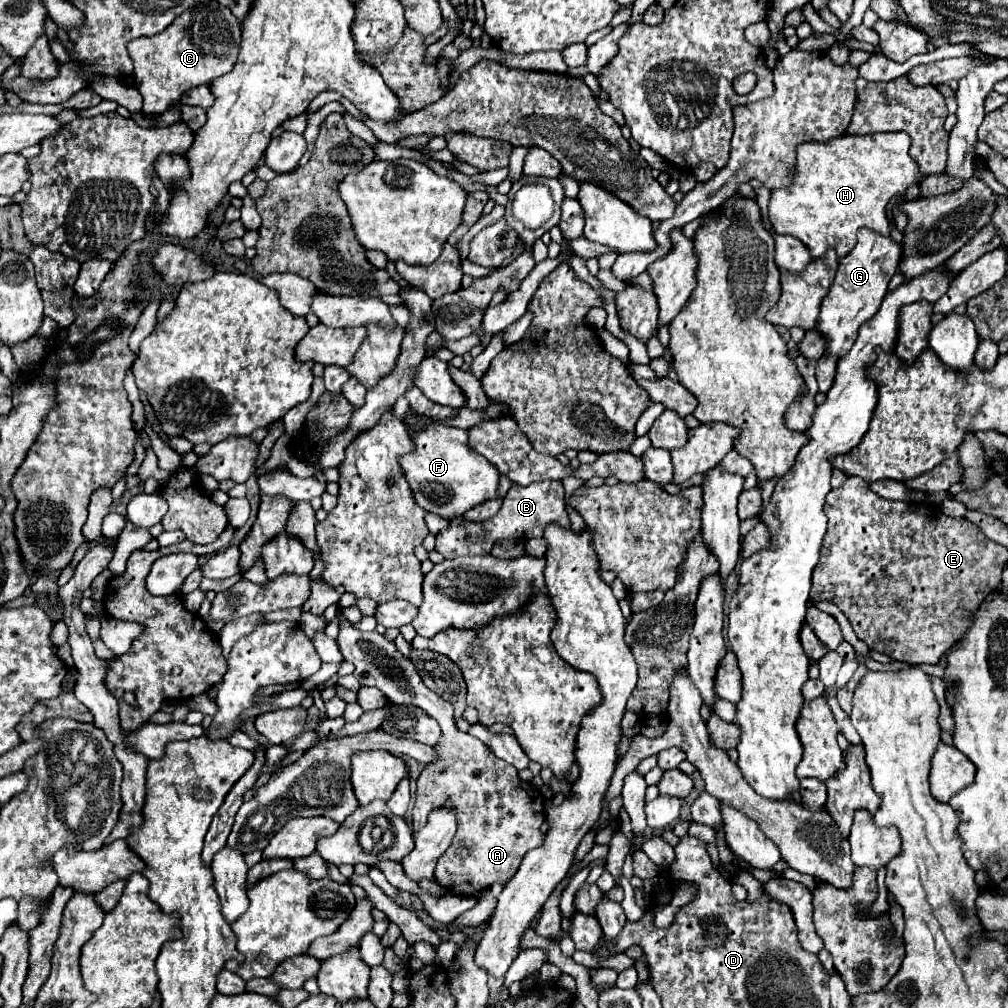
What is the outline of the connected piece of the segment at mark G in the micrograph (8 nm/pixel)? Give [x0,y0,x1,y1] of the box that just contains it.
[815,228,901,356]

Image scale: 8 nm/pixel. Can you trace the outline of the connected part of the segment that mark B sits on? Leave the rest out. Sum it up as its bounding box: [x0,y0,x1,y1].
[435,480,569,560]

